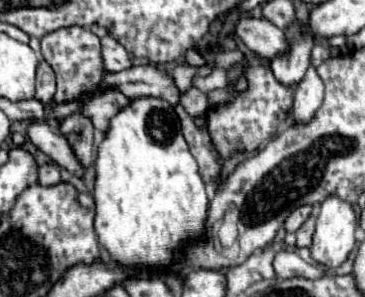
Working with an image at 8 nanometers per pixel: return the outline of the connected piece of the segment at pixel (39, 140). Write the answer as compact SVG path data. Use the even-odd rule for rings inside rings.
M34 121L28 125L28 139L48 157L52 157L58 165L66 167L70 173L84 177L82 167L78 167L78 159L74 159L74 151L70 151L70 145L66 139L62 139L62 133L58 127L52 127L44 121Z

